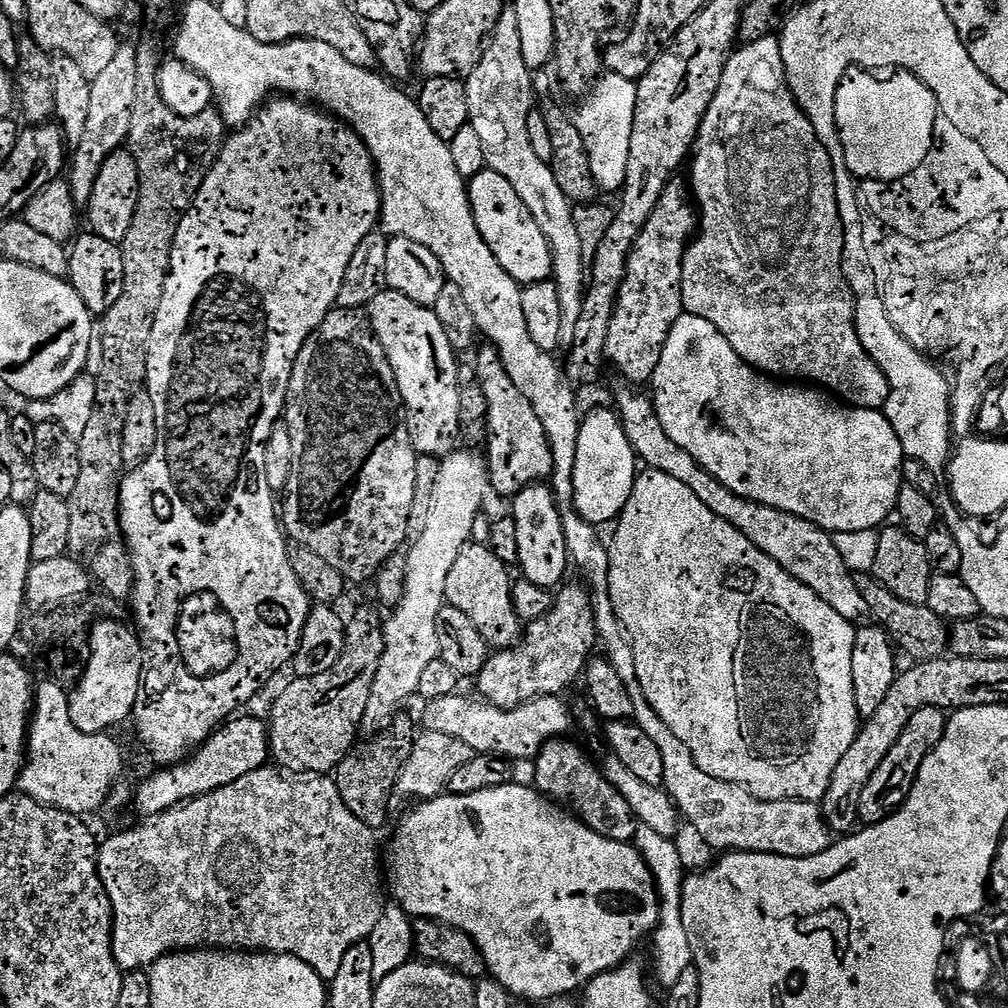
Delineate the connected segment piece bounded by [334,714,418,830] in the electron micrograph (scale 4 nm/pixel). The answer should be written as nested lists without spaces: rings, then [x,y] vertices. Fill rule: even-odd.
[[[406,714],[396,715],[387,729],[368,738],[365,744],[363,741],[355,749],[354,754],[349,754],[334,770],[338,794],[342,794],[342,802],[346,802],[346,810],[350,810],[350,814],[354,814],[354,818],[359,818],[361,822],[366,822],[366,826],[370,826],[374,830],[380,830],[380,827],[387,822],[388,803],[393,803],[398,774],[402,774],[402,766],[406,766],[406,758],[410,758],[410,750],[414,746],[417,735],[417,725],[416,728],[412,725],[410,717],[406,716]]]

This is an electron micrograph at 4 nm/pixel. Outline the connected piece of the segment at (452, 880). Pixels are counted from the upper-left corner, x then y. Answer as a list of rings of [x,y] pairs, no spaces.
[[[511,783],[478,790],[465,796],[436,794],[413,808],[416,809],[397,826],[396,837],[392,840],[392,853],[386,856],[386,884],[390,889],[391,899],[412,918],[441,920],[449,928],[465,932],[478,946],[487,975],[497,980],[513,997],[521,996],[524,1000],[541,1002],[567,997],[572,994],[568,992],[575,988],[583,989],[603,972],[620,967],[635,953],[632,951],[644,939],[645,943],[655,933],[660,924],[660,895],[656,889],[656,880],[650,874],[639,850],[631,843],[623,844],[590,830],[571,812],[549,800],[535,787],[527,788]]]

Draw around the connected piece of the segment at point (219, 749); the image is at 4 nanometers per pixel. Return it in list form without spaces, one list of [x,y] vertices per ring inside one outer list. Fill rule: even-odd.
[[[237,715],[221,724],[188,759],[156,770],[149,780],[142,781],[140,789],[134,792],[134,804],[136,800],[136,808],[141,812],[139,815],[144,818],[157,816],[222,786],[230,786],[230,782],[238,782],[238,778],[246,778],[246,774],[254,774],[254,770],[265,767],[270,760],[268,725],[256,716],[244,715]]]

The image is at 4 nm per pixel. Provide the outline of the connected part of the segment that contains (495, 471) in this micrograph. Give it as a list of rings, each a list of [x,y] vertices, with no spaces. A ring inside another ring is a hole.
[[[484,346],[478,352],[474,359],[476,378],[484,389],[488,403],[488,482],[493,493],[514,498],[524,488],[547,481],[552,474],[554,458],[550,454],[546,430],[542,430],[542,422],[538,422],[538,414],[534,414],[534,406],[530,406],[526,394],[510,382],[510,374],[506,374],[495,348]]]

